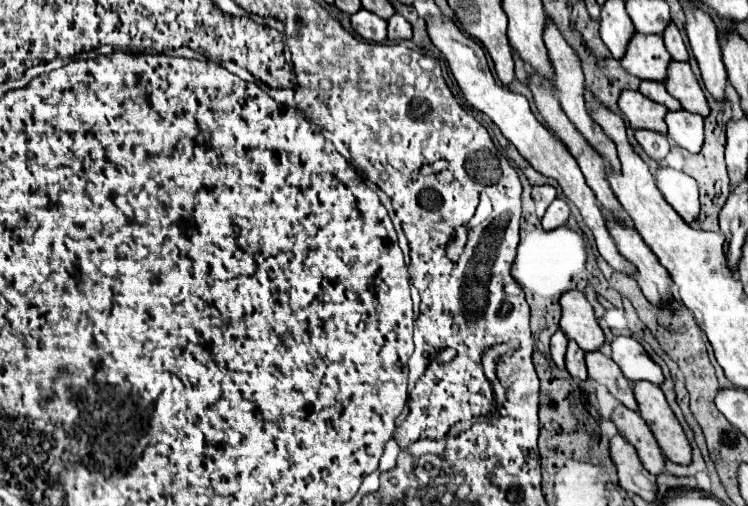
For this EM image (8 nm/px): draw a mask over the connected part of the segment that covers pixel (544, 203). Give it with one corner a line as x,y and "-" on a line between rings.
533,186
533,202
535,202
535,212
541,218
547,210
547,206
551,204
551,200
555,198
555,188
553,186

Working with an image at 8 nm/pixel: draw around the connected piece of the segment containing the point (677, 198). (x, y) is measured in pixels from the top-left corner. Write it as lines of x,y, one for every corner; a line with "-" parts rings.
659,166
655,172
655,184
665,196
665,200
679,212
679,216
687,224
693,224
699,214
697,182
681,170

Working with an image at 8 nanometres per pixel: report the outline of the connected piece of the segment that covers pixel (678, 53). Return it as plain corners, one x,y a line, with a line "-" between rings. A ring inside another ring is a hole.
673,20
667,24
667,28
663,32
663,40
665,40
665,46
667,46
671,58
675,58
675,60
687,60
687,48
685,48
681,32
675,26

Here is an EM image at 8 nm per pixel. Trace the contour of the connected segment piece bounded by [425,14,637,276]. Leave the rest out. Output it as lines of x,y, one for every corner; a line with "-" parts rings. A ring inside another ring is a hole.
425,16
427,20
427,32
429,32
429,38
431,42
441,50
441,54
447,58
449,62
449,68
463,92
463,96
467,98
467,102
481,110
483,114
487,114
495,124
497,128
501,130
501,134
519,150
519,154
543,176
547,178
555,178
557,184
561,186
563,194
579,208
581,212
581,218
583,222
589,226
589,230
593,232
595,236
595,242
597,242
597,250
599,254
605,258
605,262
615,268
617,272
623,272
627,276
635,276
637,270
633,268
633,264
629,264
627,260
623,260
621,252
617,252
617,246
613,242
613,238
609,236
609,230
607,230
607,224
605,224
605,218
601,214
601,208
597,204
597,198
593,196
593,190
587,186
581,170
577,168
577,160
573,160
573,156
569,156
569,150
565,148
565,144
561,144
561,140
557,140
531,112
529,108
529,102
525,96
521,94
515,94
511,92
509,88
501,86
491,70
489,70
489,64
487,64
487,56
485,56
485,50
473,40
469,38
467,34
463,34
451,20
445,20
445,22
439,22
435,20
433,16

